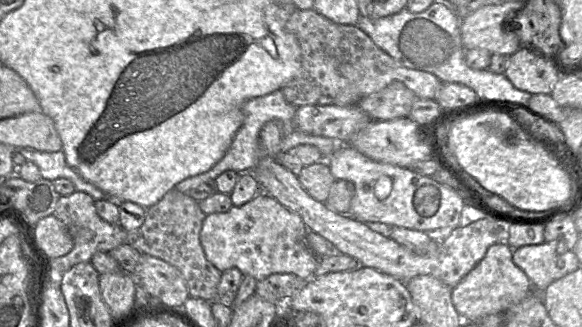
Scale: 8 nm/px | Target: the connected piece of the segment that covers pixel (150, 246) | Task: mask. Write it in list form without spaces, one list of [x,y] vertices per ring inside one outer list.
[[[172,189],[156,204],[146,209],[145,220],[138,229],[127,231],[126,243],[143,254],[154,256],[176,267],[187,283],[189,296],[211,303],[214,302],[222,272],[207,260],[200,243],[200,231],[205,218],[206,214],[201,211],[198,201],[188,193]]]

